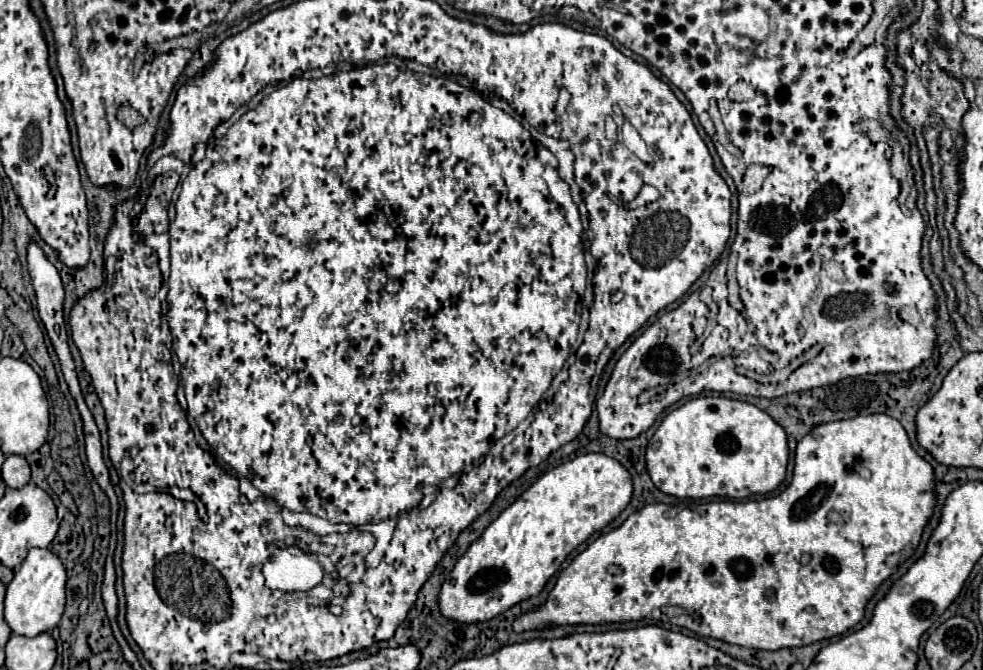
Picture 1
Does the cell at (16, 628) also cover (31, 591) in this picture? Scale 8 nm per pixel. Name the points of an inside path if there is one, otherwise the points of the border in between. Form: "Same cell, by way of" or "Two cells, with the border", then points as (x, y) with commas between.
Same cell, by way of (12, 603)

